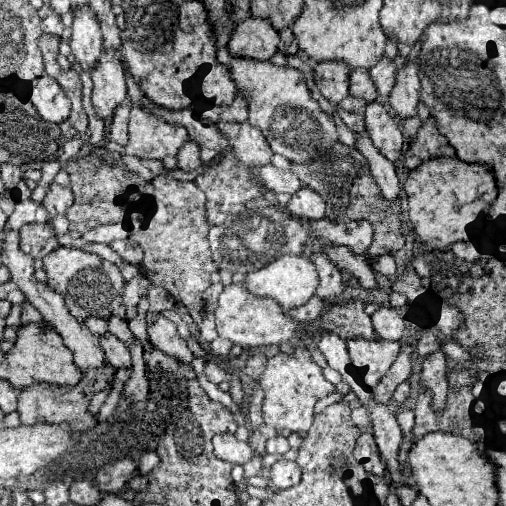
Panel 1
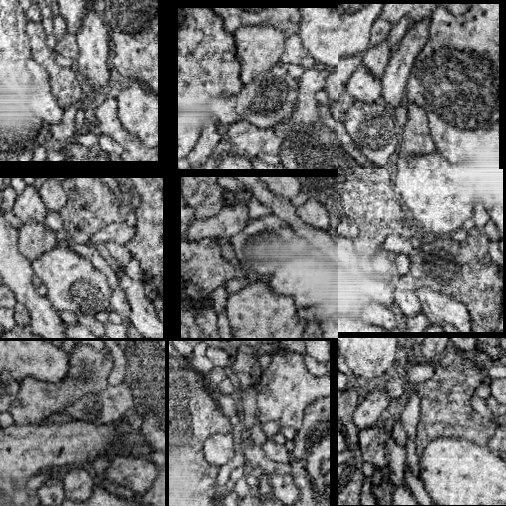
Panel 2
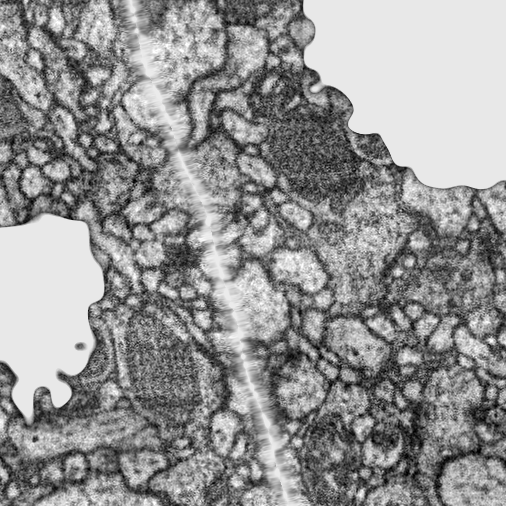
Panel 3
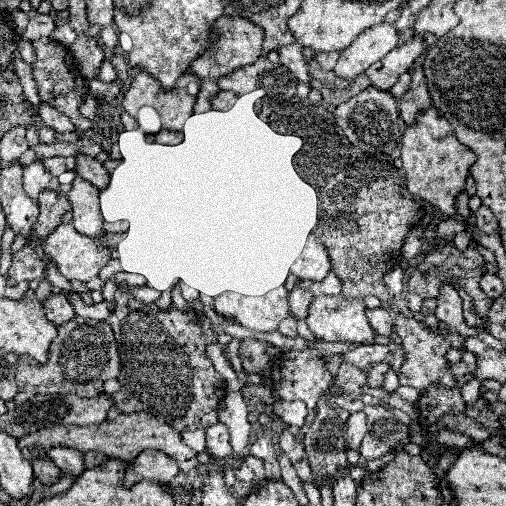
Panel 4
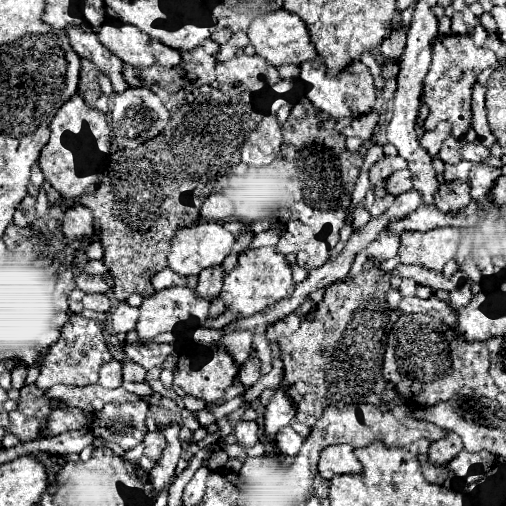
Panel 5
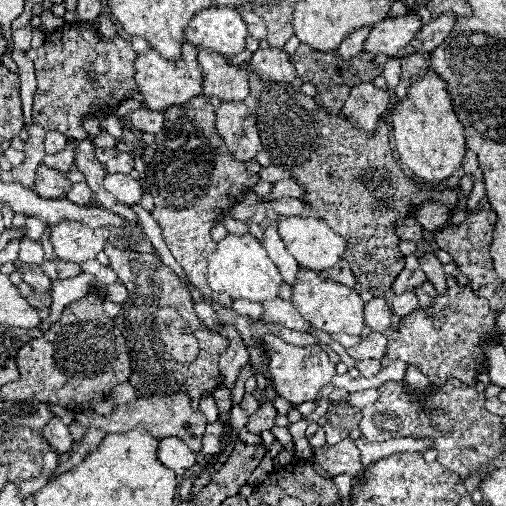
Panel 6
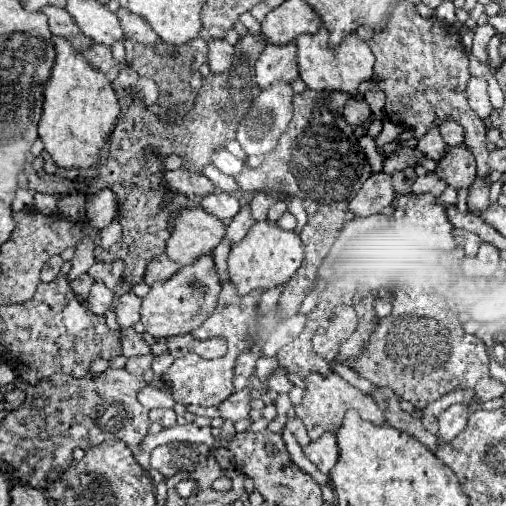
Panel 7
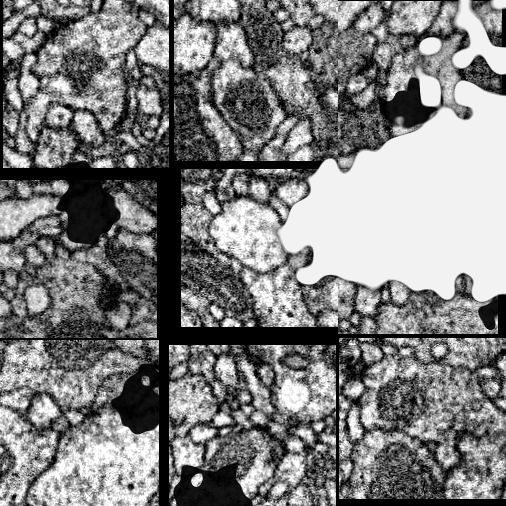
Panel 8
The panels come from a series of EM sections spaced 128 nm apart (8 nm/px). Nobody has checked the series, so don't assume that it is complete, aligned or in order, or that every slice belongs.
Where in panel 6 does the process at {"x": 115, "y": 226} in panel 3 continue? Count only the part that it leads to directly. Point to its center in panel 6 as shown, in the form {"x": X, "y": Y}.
{"x": 80, "y": 193}

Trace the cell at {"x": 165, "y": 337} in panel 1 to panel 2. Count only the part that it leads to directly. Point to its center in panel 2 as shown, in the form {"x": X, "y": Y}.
{"x": 144, "y": 319}

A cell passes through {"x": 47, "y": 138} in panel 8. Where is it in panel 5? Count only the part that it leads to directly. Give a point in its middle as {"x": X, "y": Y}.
{"x": 454, "y": 196}

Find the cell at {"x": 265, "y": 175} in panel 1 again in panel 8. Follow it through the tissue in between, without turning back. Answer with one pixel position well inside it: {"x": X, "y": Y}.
{"x": 248, "y": 104}

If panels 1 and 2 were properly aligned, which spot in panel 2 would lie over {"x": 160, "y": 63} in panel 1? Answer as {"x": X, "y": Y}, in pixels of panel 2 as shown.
{"x": 149, "y": 55}

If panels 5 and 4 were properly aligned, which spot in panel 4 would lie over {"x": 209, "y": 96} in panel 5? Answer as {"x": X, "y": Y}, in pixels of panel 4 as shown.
{"x": 296, "y": 96}

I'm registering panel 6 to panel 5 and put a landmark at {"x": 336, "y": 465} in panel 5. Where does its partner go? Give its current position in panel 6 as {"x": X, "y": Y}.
{"x": 169, "y": 465}

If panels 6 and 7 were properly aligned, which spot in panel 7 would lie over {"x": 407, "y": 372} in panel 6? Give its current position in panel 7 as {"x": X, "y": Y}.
{"x": 98, "y": 372}

